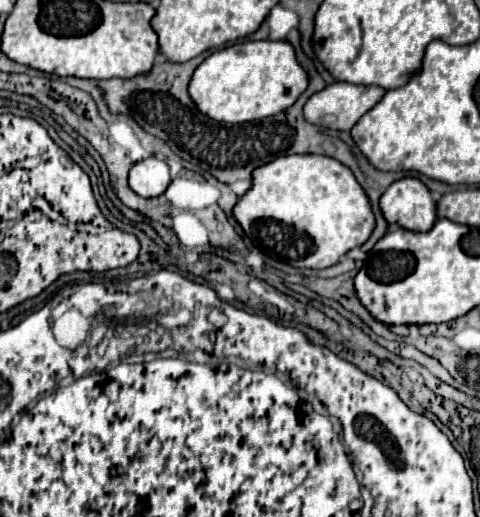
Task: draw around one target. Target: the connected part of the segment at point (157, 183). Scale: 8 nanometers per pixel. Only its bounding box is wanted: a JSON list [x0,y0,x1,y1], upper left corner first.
[128,156,170,198]

